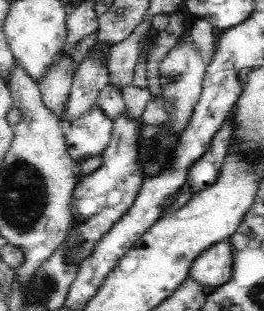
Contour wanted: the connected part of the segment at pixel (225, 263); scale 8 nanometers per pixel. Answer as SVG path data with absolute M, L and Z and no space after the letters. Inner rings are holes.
M229 238L214 244L197 256L189 268L189 277L202 286L219 287L230 280L233 271L233 245Z

